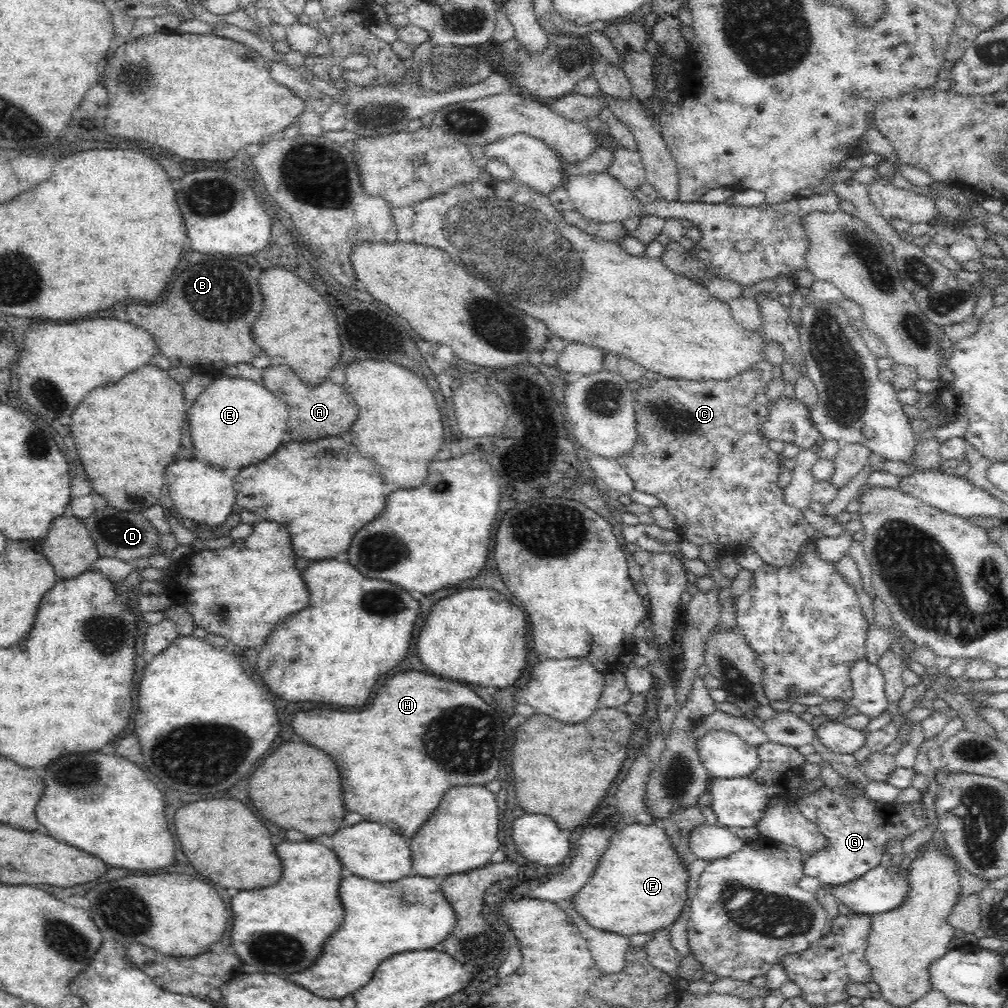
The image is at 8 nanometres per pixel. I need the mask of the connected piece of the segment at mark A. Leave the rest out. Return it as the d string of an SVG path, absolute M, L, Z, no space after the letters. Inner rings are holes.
M272 364L263 369L261 382L288 408L287 432L291 440L308 442L308 440L328 438L328 436L341 436L343 432L349 432L358 418L356 402L348 396L348 392L344 392L342 386L330 382L330 378L326 378L318 386L312 386L304 384L289 366Z

